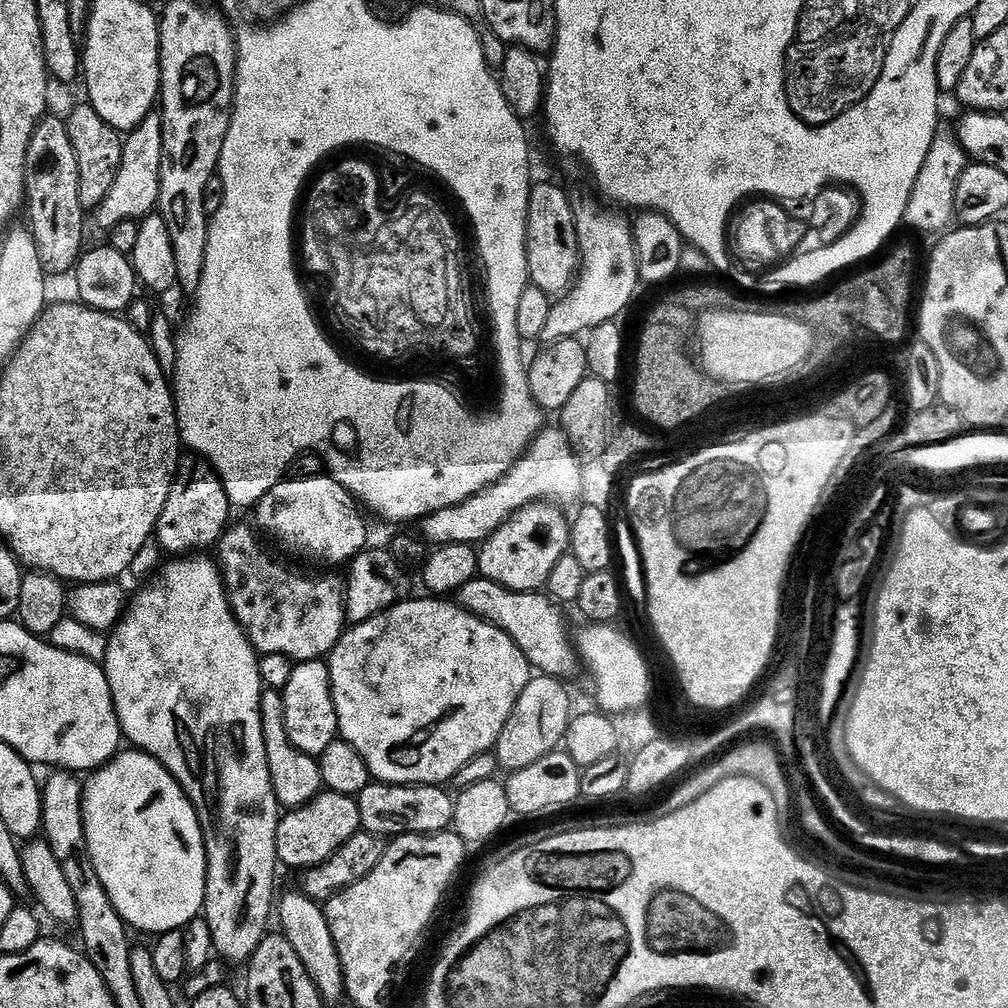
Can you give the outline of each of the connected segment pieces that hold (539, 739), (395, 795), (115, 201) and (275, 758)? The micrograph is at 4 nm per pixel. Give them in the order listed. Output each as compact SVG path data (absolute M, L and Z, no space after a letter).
M536 674L528 681L526 690L518 698L502 734L496 739L496 763L509 773L538 762L546 754L561 747L564 735L568 733L568 722L574 715L572 700L568 692L552 674Z
M369 782L356 800L360 811L360 826L363 831L372 832L375 836L395 838L398 836L431 836L453 827L452 815L456 809L453 797L444 793L443 787L434 784L381 784Z
M154 110L138 127L127 133L124 140L122 166L110 194L99 204L90 216L90 224L104 234L111 233L112 228L127 220L141 221L160 203L160 171L164 155L164 122L159 111Z
M261 691L260 717L262 718L266 758L276 802L288 810L301 808L302 805L310 803L315 796L319 796L322 791L320 765L317 757L299 752L290 742L284 721L284 697L279 691Z

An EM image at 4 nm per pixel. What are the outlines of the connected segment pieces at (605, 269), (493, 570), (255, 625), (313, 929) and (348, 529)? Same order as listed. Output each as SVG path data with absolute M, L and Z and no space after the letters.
M584 204L576 208L576 229L582 267L567 296L553 303L550 318L546 318L546 330L540 335L545 345L579 337L600 324L615 321L616 315L631 302L638 285L636 247L627 223L624 225L622 221L599 212L592 204Z
M529 506L512 516L478 548L479 575L512 592L540 592L558 560L570 552L570 522L548 506Z
M236 524L224 529L220 543L215 549L215 563L220 569L224 592L228 595L228 606L236 616L240 628L260 656L282 654L287 660L324 660L331 656L346 631L348 618L348 593L346 580L340 576L311 576L292 564L287 564L280 556L275 556L260 541L261 533L251 524Z
M303 891L288 892L278 900L278 916L280 912L279 931L294 946L294 954L302 958L302 966L306 966L306 974L325 997L331 998L345 991L344 971L338 958L338 950L334 946L334 938L330 934L330 926L325 909L317 901L304 895Z
M327 474L314 478L286 478L277 483L256 504L257 525L265 532L270 532L290 547L304 552L316 552L317 556L332 564L347 563L367 547L368 532L366 524L358 510L359 503L351 492Z

